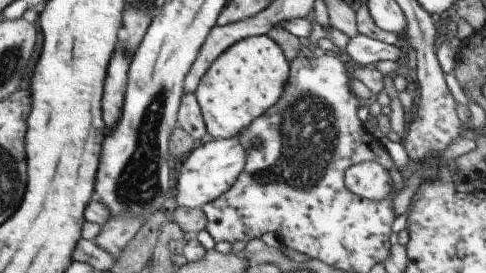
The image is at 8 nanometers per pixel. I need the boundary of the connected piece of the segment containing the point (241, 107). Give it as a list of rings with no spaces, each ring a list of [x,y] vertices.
[[[268,35],[251,36],[232,45],[212,64],[195,92],[207,124],[207,132],[215,139],[238,137],[280,100],[290,78],[291,63],[286,60],[283,47]]]

